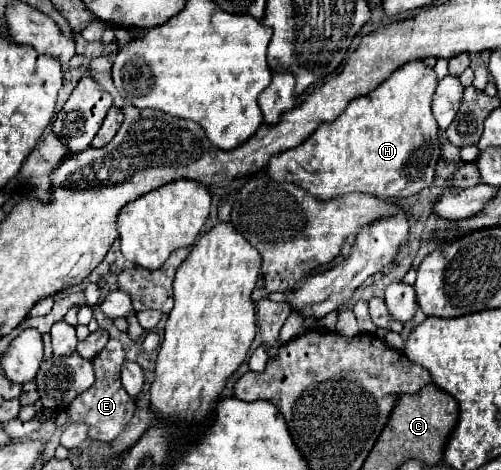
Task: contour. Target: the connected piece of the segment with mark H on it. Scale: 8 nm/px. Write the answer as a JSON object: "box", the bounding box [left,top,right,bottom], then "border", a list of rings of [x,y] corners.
{"box":[267,62,439,200],"border":[[[423,62],[405,64],[405,68],[399,68],[397,72],[393,72],[393,76],[389,76],[389,80],[385,80],[385,84],[379,84],[369,96],[359,96],[357,100],[351,100],[349,106],[345,108],[345,112],[337,120],[321,124],[303,144],[299,144],[293,150],[285,150],[285,152],[279,152],[277,156],[271,156],[271,160],[267,164],[267,176],[275,182],[297,182],[303,190],[307,190],[311,196],[315,196],[319,200],[329,200],[329,198],[345,196],[351,192],[367,192],[367,194],[375,194],[379,198],[399,198],[399,200],[419,194],[423,188],[431,186],[433,176],[435,176],[435,164],[439,162],[439,128],[437,128],[437,122],[431,112],[431,96],[433,96],[435,88],[437,88],[437,76],[431,68],[427,68]]]}

